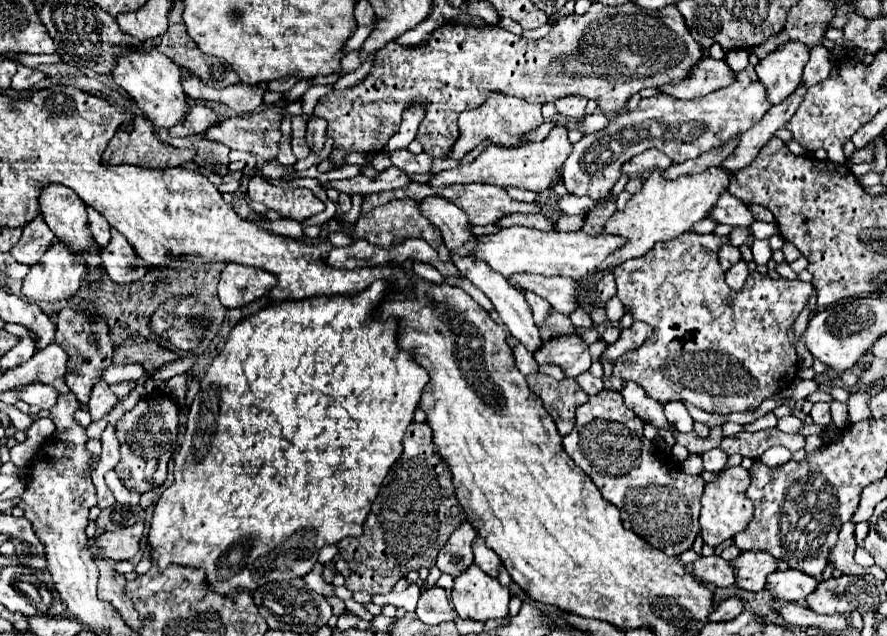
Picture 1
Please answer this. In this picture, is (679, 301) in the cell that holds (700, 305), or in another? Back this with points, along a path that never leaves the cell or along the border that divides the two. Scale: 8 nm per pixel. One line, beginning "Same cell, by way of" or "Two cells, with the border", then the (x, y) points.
Same cell, by way of (680, 308)

